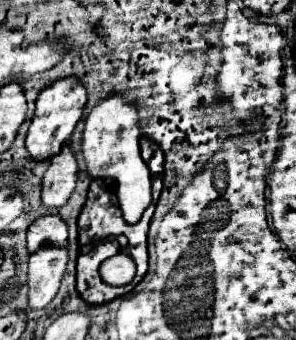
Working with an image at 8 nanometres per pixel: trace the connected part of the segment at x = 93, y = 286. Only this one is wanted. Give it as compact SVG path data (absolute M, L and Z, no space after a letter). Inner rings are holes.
M93 181L89 187L87 203L79 215L79 259L77 259L77 291L79 297L89 305L103 305L107 301L113 301L117 297L123 297L129 293L147 273L147 229L153 215L153 205L143 213L141 221L135 225L127 225L121 217L121 209L115 197L115 187L109 181ZM125 253L129 255L137 265L137 275L129 285L123 287L109 287L99 277L99 265L117 255Z

